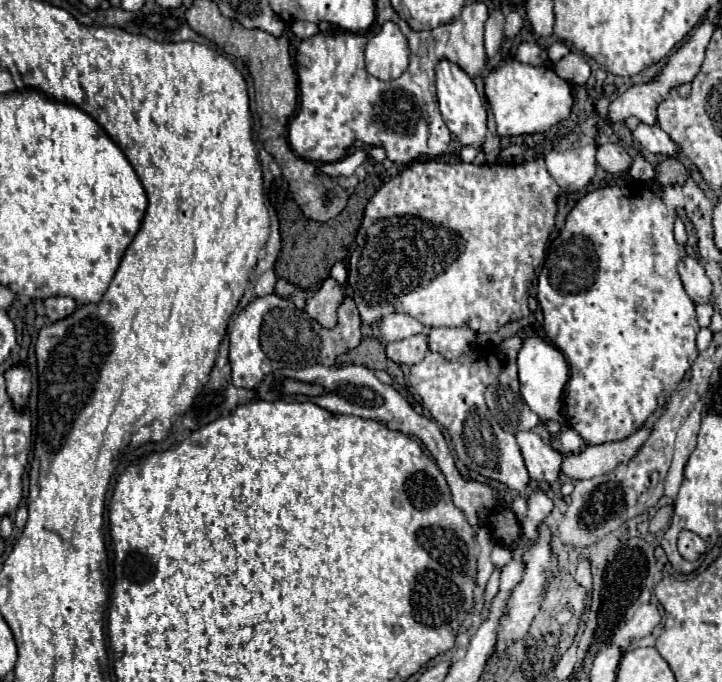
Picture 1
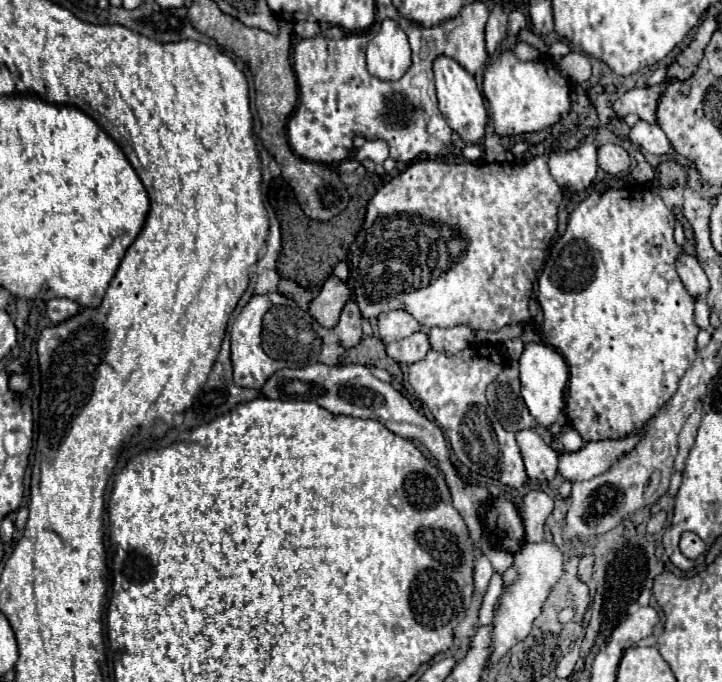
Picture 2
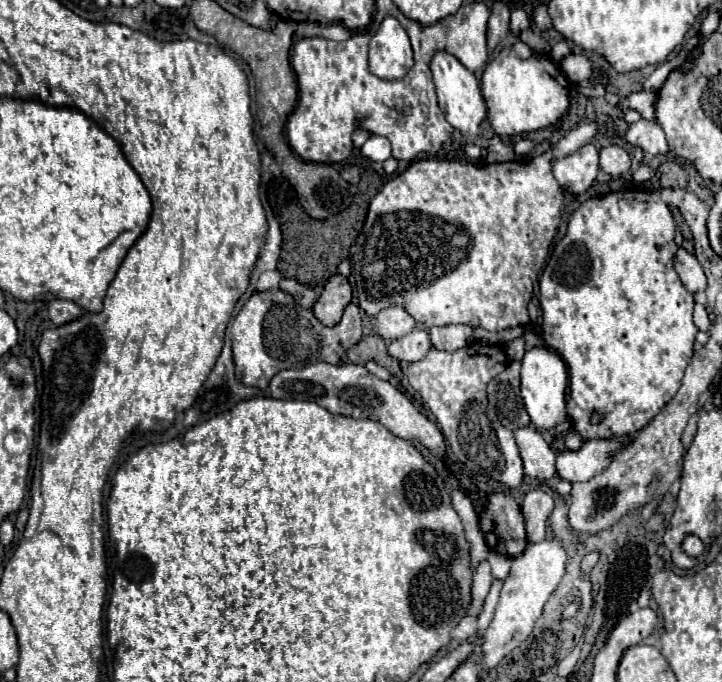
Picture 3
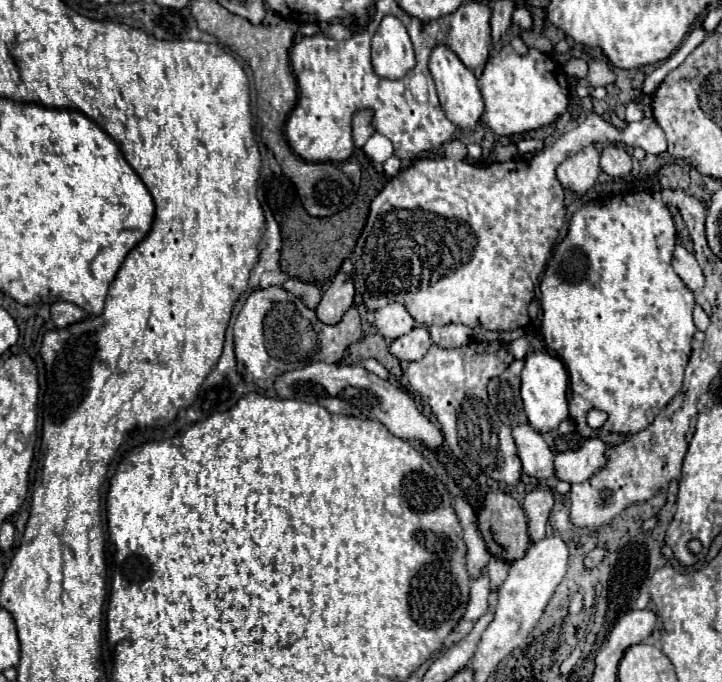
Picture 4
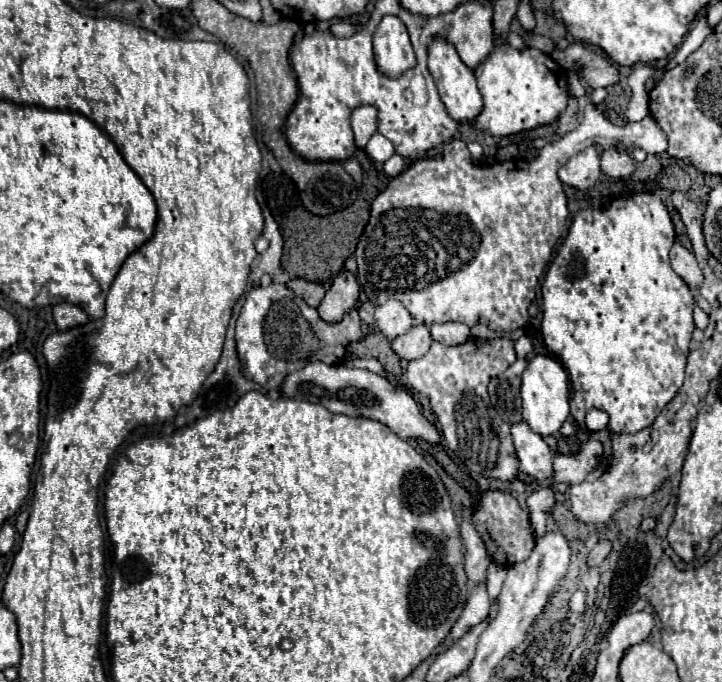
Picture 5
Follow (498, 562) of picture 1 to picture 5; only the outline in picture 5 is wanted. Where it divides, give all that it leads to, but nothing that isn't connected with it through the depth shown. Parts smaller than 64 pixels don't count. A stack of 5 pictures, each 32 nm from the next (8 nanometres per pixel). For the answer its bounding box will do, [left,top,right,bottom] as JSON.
[488,564,506,622]

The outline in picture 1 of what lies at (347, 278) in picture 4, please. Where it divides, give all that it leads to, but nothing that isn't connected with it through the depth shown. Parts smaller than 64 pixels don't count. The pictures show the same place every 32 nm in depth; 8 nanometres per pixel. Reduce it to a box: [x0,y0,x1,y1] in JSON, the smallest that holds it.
[306,278,346,328]

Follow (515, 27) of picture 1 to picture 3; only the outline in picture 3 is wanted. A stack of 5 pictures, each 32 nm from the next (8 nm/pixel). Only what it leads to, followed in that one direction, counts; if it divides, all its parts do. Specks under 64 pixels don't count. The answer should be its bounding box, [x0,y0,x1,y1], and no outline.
[510,8,530,34]

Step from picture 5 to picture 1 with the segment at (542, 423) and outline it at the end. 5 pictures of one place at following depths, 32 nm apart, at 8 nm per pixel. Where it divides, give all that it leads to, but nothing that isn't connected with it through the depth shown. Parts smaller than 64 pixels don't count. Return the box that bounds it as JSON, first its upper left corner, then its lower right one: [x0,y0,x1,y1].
[518,338,568,424]

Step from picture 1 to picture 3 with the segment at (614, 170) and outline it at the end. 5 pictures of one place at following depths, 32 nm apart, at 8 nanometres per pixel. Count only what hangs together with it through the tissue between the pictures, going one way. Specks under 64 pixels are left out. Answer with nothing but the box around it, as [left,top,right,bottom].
[600,146,630,176]

